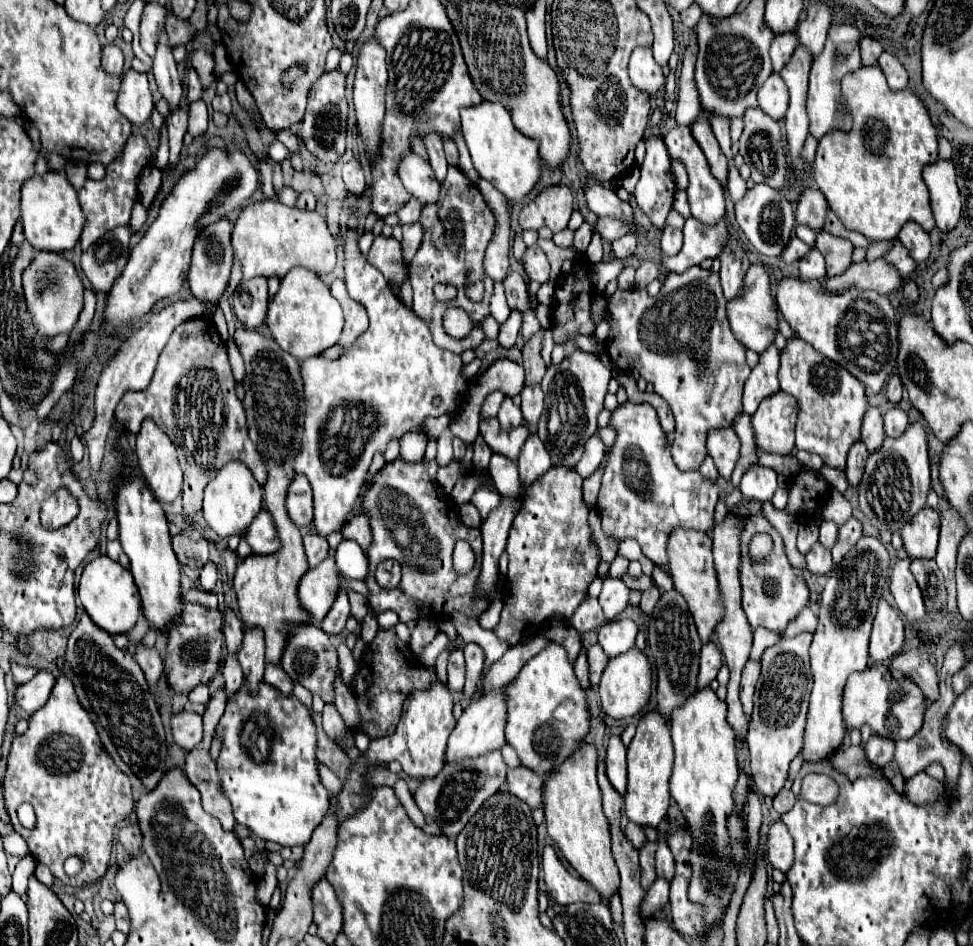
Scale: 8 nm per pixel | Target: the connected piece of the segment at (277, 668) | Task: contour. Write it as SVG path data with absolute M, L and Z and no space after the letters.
M265 664L265 680L269 684L273 684L275 688L279 688L283 694L291 694L293 692L293 682L287 676L287 672L283 670L281 664Z

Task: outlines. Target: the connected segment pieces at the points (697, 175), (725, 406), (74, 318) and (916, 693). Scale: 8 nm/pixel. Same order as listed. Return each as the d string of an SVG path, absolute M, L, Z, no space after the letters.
M677 126L675 130L665 134L665 144L669 150L669 156L679 158L689 174L689 206L691 206L691 216L697 218L703 224L717 224L723 216L725 216L725 196L723 196L723 188L717 184L717 180L711 176L709 172L709 164L707 158L703 154L703 150L699 148L699 144L695 142L691 128L689 126Z
M693 266L683 274L669 274L663 282L657 298L651 298L647 290L617 290L607 300L607 320L611 332L605 340L613 364L621 370L639 370L641 376L653 384L655 392L669 404L675 416L675 442L671 444L673 462L681 470L697 470L707 456L705 436L711 428L727 428L733 418L743 410L741 392L751 372L745 362L745 348L735 340L725 318L725 296L719 284L719 276L705 276L701 266Z
M35 252L31 264L23 272L23 294L27 312L39 336L51 338L57 334L69 334L79 322L83 310L83 282L75 272L73 262L59 252Z
M877 664L863 672L853 672L847 680L843 694L843 722L847 732L861 730L869 724L871 732L881 738L897 742L899 738L911 738L923 724L925 714L925 696L911 682L897 682L887 666Z

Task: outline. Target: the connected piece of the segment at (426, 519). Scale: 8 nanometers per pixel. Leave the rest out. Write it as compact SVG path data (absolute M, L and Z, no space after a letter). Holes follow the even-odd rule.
M401 458L395 462L387 462L373 478L371 486L367 486L361 498L361 512L369 516L371 530L373 530L373 544L367 550L369 558L369 606L375 612L393 610L399 614L401 622L417 620L419 616L429 618L449 618L453 610L463 614L483 612L487 608L485 600L473 602L475 598L475 584L479 576L479 560L483 554L483 540L481 530L465 528L457 512L447 506L449 500L445 494L435 490L435 484L427 478L423 464L411 464ZM457 540L467 540L475 552L475 568L471 570L471 578L457 578L453 572L451 554ZM393 558L403 564L403 578L399 588L381 588L375 580L375 570L381 560Z

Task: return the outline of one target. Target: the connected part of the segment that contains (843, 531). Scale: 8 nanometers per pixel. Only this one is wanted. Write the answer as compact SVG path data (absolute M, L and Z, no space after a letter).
M857 518L847 520L847 524L843 524L843 526L839 528L839 538L837 538L837 542L835 542L833 550L831 550L833 562L837 564L837 562L855 546L855 542L857 542L861 536L863 536L863 524L861 524Z

